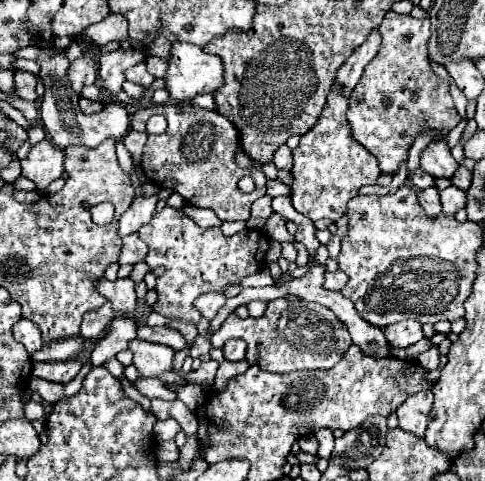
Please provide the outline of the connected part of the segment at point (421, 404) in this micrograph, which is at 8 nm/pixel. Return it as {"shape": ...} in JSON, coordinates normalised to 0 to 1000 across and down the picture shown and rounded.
{"shape":[[[864,813],[864,817],[847,821],[847,830],[839,830],[831,838],[831,846],[823,846],[823,854],[819,854],[823,888],[860,909],[872,909],[889,867],[893,867],[889,854],[893,854],[893,817]]]}

